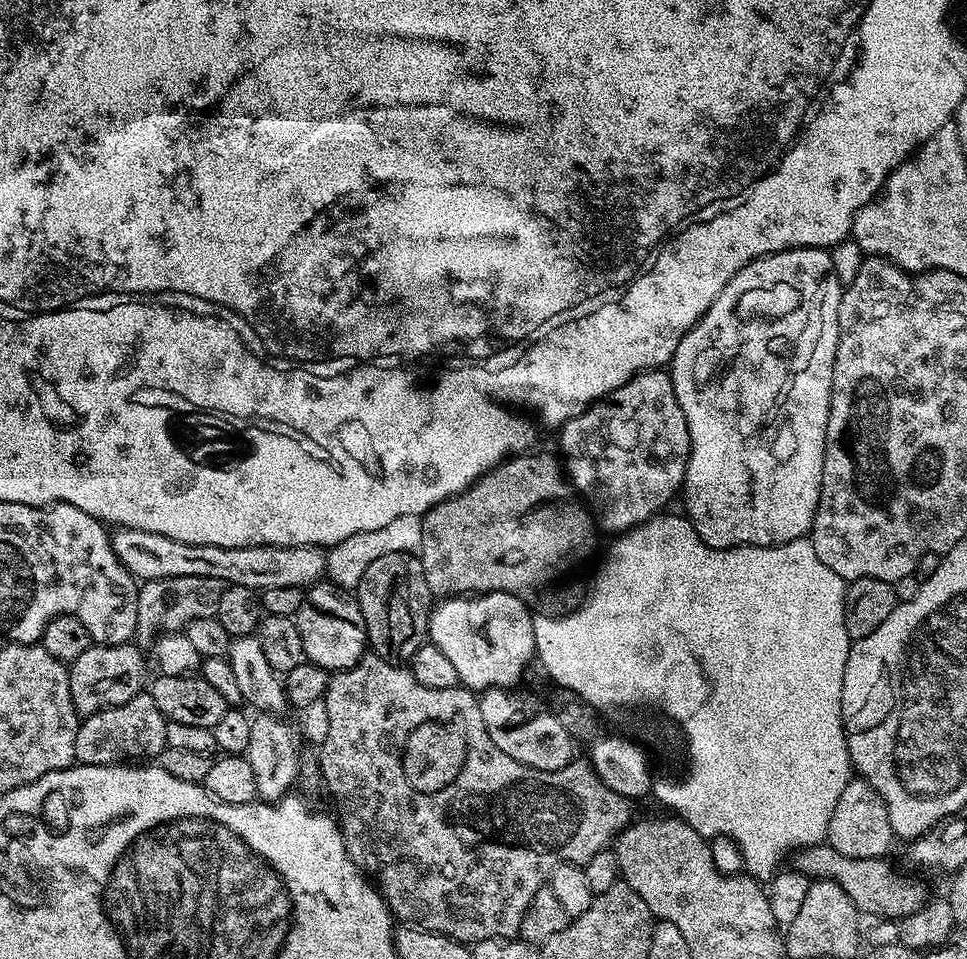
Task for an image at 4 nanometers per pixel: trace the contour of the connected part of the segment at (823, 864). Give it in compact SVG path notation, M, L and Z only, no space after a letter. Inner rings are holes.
M821 842L799 849L791 860L791 867L806 877L838 882L838 886L842 886L842 890L850 894L850 902L854 902L857 912L865 917L872 916L868 918L899 921L901 916L914 914L914 910L918 910L926 903L923 882L911 880L908 876L899 876L892 869L891 859L888 858L854 856L838 851L827 842Z

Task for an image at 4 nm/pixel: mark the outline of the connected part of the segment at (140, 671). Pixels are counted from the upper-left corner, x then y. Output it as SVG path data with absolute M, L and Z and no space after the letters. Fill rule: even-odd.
M93 643L69 667L70 698L74 698L74 706L81 717L106 710L110 706L122 706L122 702L130 702L145 687L144 684L144 656L135 648L135 643L126 644L97 644Z

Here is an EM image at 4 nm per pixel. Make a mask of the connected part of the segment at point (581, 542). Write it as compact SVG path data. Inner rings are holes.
M517 454L508 457L497 468L491 468L484 476L479 476L465 492L459 492L457 496L451 496L449 500L438 502L429 512L424 513L421 522L422 546L418 555L422 562L422 570L426 574L426 586L430 586L433 597L447 598L465 594L505 592L506 594L514 594L514 598L518 598L522 603L527 604L529 609L535 610L540 614L567 614L580 607L582 597L586 592L586 581L589 579L588 567L591 566L592 555L596 552L598 525L593 513L583 503L577 502L575 499L572 501L568 497L570 488L562 475L562 468L558 463L557 457L555 455L553 455L554 457L532 455Z

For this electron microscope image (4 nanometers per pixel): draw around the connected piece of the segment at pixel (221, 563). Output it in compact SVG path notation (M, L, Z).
M117 527L111 533L114 554L137 581L157 580L171 576L218 578L225 586L246 586L258 594L278 587L307 589L325 575L325 549L317 546L206 546L187 544L146 530Z

